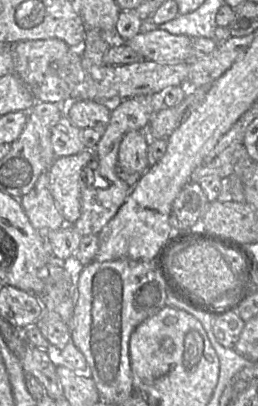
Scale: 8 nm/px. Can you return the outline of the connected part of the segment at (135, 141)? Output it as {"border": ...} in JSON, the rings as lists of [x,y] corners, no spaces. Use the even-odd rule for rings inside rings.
{"border":[[[145,131],[126,133],[119,147],[118,166],[129,173],[144,174],[149,168],[149,141]]]}

